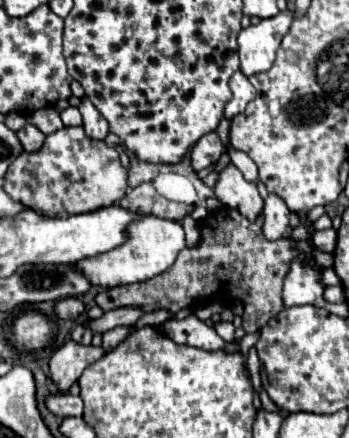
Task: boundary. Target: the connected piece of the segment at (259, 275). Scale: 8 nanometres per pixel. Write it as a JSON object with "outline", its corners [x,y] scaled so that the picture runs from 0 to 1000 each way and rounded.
{"outline":[[[628,475],[610,484],[610,493],[593,489],[570,507],[570,557],[547,566],[530,562],[484,621],[467,621],[438,639],[289,662],[272,676],[272,689],[295,712],[330,703],[404,703],[415,717],[427,717],[461,703],[484,712],[559,703],[564,689],[587,689],[587,680],[628,685],[639,694],[685,685],[702,699],[696,753],[736,758],[782,721],[794,721],[794,712],[811,708],[805,648],[822,626],[828,598],[845,584],[828,543],[777,553],[754,539],[748,516],[754,493],[736,493],[736,502],[719,507],[679,479]]]}

